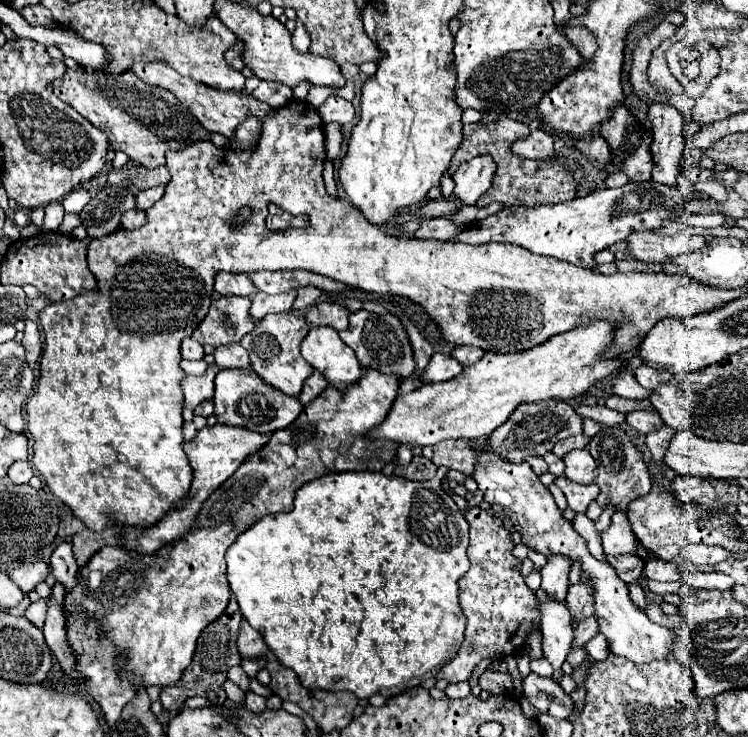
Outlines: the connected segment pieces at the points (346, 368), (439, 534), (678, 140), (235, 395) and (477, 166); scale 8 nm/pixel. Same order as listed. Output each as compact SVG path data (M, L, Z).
M331 327L311 329L301 343L301 355L339 391L345 391L363 375L353 349L349 349Z
M343 471L329 473L311 483L305 483L295 493L295 507L291 513L265 515L249 531L241 533L237 541L227 549L227 579L231 591L239 603L239 609L247 623L263 635L265 645L281 665L293 669L299 681L309 689L325 689L325 691L351 691L359 699L369 699L375 693L391 693L397 695L407 687L419 685L423 679L433 677L441 665L449 663L457 649L463 643L465 617L459 605L459 587L457 579L469 571L467 549L469 545L469 523L457 509L455 501L447 491L443 491L443 475L435 475L429 481L409 481L397 475L383 475L371 471Z
M653 103L647 109L647 117L653 129L651 157L653 157L653 181L665 185L677 185L677 165L685 147L681 135L681 113L665 103Z
M227 369L219 371L215 377L215 417L223 425L233 425L233 427L245 427L249 431L257 433L273 433L277 429L285 429L291 425L297 415L301 413L303 405L293 399L283 395L281 391L265 385L253 369Z
M489 155L473 157L461 163L457 173L453 175L455 181L453 197L459 199L463 205L475 205L475 201L491 187L495 171L497 165Z

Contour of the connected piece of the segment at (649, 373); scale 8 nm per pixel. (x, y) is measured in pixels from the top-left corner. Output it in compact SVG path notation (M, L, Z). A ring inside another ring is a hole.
M641 365L635 369L635 379L639 381L641 387L645 387L647 391L653 393L653 389L665 381L669 381L673 375L671 373L665 373L661 369L653 369L653 367L647 367L647 365Z

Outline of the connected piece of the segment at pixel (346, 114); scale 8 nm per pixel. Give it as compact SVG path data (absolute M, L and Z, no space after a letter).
M337 95L327 97L323 101L323 105L317 109L317 113L321 115L323 123L341 123L341 125L351 123L355 117L355 109L353 109L351 101L337 97Z

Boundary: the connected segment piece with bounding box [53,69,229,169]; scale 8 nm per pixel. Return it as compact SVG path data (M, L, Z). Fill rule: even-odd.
M67 69L65 77L55 81L55 95L69 103L81 117L91 121L109 137L109 145L115 151L123 151L129 159L141 163L147 169L165 165L165 153L183 149L193 141L211 141L217 147L229 147L227 137L219 139L207 133L203 125L189 113L173 93L161 87L143 83L133 71L119 75L105 75L85 69Z

